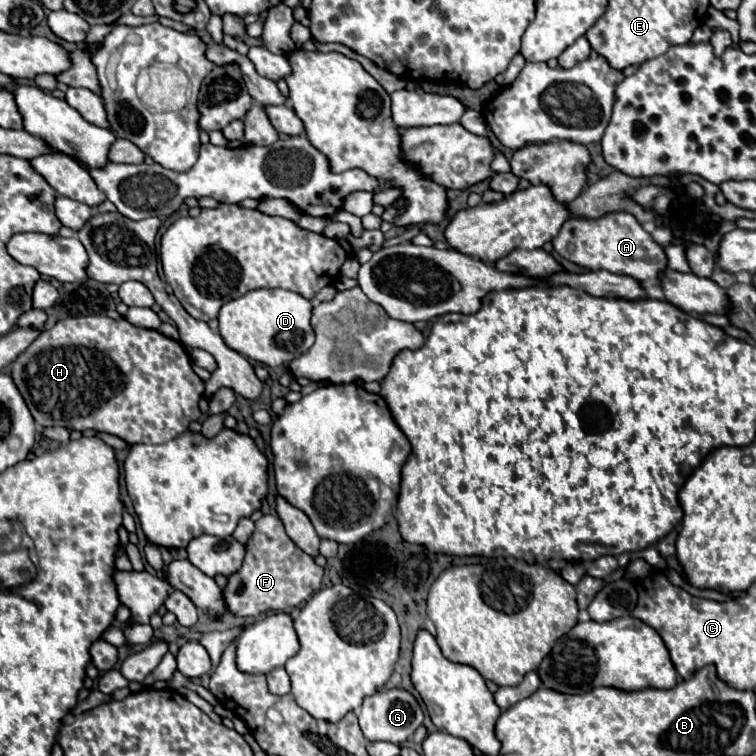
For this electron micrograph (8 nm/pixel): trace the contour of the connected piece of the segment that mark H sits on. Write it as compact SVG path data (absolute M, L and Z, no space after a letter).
M88 315L88 317L70 317L64 321L58 321L52 329L44 331L24 353L20 353L12 365L10 365L10 377L14 381L14 385L18 387L20 395L24 397L34 421L42 427L66 427L70 431L102 431L102 433L110 433L116 437L126 439L130 445L136 443L164 443L170 441L172 437L178 437L180 433L184 433L190 425L190 421L200 419L200 409L198 409L198 401L204 393L204 381L192 371L192 363L188 353L184 351L184 345L180 341L174 341L166 335L162 335L160 331L154 329L138 329L134 325L130 325L126 319L110 319L106 315Z

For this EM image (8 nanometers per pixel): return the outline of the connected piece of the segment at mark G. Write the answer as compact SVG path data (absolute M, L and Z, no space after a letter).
M396 687L396 689L374 693L374 695L366 697L358 709L358 721L360 721L362 733L368 741L390 741L390 743L402 745L422 725L424 709L422 709L420 701L410 691Z

